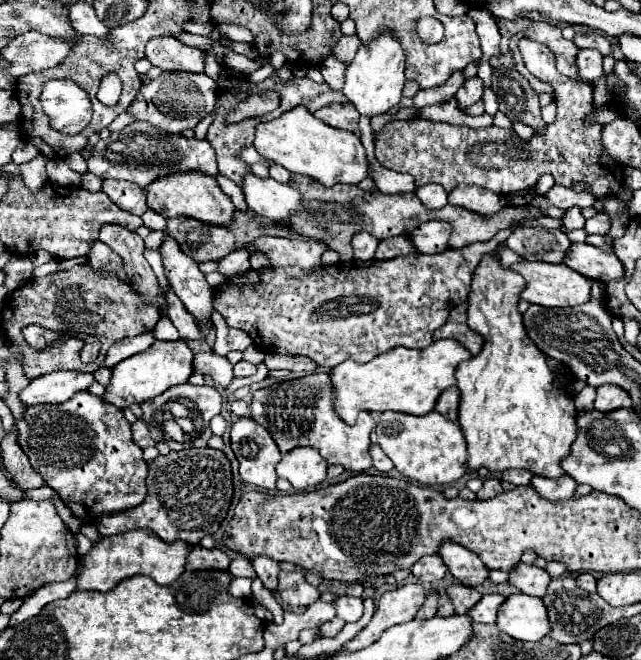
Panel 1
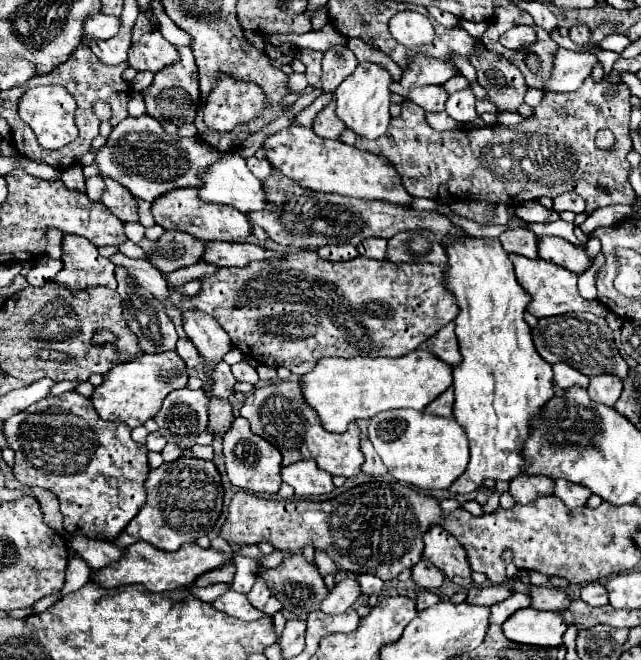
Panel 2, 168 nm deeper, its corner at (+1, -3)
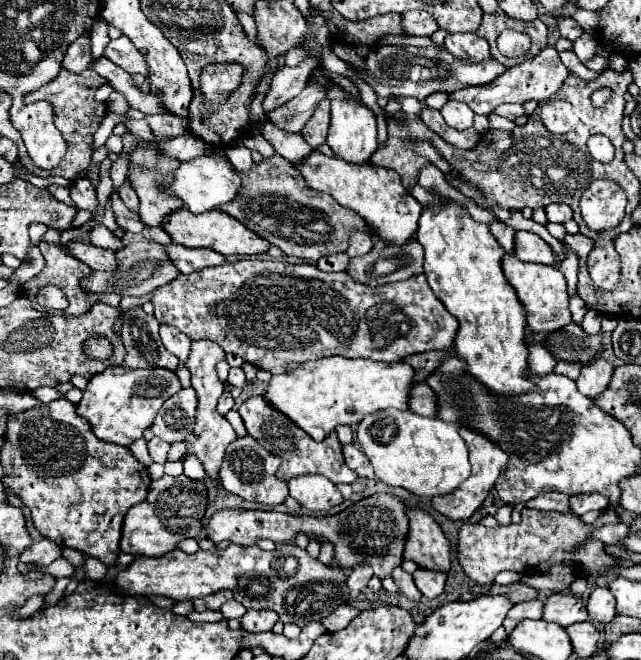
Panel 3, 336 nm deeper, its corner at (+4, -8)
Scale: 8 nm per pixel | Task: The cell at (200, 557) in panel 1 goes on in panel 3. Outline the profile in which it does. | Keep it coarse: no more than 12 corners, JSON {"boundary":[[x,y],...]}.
{"boundary":[[231,591],[211,593],[195,599],[195,609],[221,609],[221,605],[233,599]]}

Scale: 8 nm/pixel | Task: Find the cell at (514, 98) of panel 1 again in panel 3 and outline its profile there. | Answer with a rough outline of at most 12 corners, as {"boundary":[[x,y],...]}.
{"boundary":[[451,33],[445,49],[465,61],[493,59],[475,33]]}

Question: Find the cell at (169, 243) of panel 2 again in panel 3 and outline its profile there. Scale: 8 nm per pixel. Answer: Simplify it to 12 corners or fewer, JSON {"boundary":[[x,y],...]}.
{"boundary":[[161,243],[117,251],[119,271],[93,271],[89,293],[143,295],[179,275]]}

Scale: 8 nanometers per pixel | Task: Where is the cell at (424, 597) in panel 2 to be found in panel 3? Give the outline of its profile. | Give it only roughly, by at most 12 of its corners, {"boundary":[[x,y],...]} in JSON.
{"boundary":[[401,567],[393,571],[399,593],[411,603],[421,601],[413,577]]}

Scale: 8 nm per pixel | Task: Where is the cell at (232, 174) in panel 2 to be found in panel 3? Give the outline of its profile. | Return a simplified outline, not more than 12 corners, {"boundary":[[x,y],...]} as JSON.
{"boundary":[[227,155],[181,163],[171,195],[191,213],[233,201],[241,177]]}

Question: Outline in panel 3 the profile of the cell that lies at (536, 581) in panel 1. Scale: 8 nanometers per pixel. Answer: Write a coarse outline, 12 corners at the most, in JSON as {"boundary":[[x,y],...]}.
{"boundary":[[553,593],[543,619],[561,627],[587,621],[585,605],[571,593]]}

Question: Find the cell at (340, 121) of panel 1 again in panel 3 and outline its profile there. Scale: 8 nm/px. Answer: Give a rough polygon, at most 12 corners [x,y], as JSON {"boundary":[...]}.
{"boundary":[[329,101],[317,105],[301,133],[313,149],[329,131]]}

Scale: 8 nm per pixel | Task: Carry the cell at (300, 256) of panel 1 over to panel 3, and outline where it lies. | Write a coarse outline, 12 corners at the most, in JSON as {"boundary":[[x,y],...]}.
{"boundary":[[177,243],[167,253],[185,275],[227,263],[211,249],[191,249]]}

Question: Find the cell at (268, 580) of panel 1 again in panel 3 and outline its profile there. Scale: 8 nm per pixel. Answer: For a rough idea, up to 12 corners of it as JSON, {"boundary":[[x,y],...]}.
{"boundary":[[249,609],[241,617],[247,631],[271,631],[277,613]]}

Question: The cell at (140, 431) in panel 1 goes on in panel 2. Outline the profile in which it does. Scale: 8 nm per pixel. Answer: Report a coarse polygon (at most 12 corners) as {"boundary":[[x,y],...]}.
{"boundary":[[160,432],[148,436],[146,448],[152,452],[162,452],[166,438]]}

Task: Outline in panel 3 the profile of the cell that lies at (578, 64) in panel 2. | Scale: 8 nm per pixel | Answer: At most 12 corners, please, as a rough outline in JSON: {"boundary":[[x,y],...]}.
{"boundary":[[553,47],[491,85],[449,97],[489,115],[503,103],[551,99],[569,77]]}

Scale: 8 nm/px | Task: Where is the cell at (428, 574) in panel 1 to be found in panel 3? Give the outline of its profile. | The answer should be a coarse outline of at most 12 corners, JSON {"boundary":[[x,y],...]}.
{"boundary":[[427,569],[413,573],[417,589],[435,599],[443,593],[447,575]]}

